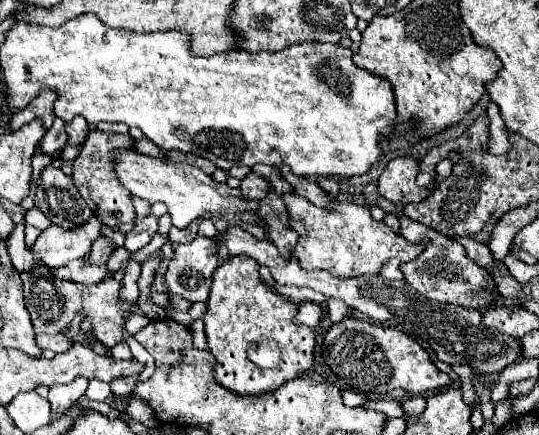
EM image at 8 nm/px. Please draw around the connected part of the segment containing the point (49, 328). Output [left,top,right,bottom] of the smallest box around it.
[21,265,131,347]

